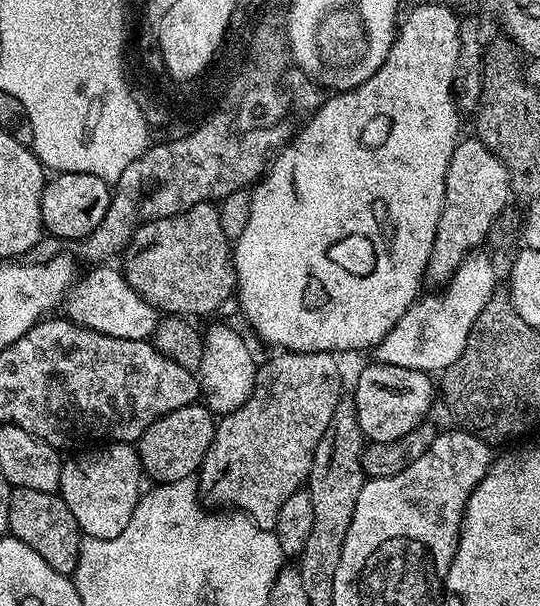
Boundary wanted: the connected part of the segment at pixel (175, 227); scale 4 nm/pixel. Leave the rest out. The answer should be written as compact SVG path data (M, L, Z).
M198 203L186 213L171 217L146 219L134 230L134 238L124 250L120 272L149 305L162 315L177 315L183 319L206 317L214 313L226 300L231 300L236 289L231 238L226 238L217 204Z

